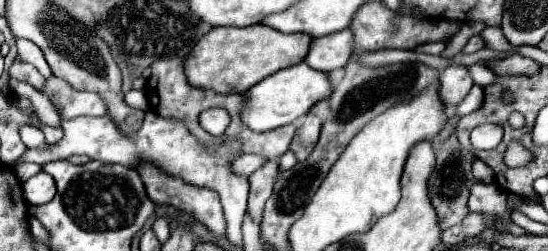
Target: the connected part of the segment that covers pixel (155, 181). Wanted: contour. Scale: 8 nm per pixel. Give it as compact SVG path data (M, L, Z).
M147 162L147 164L139 164L135 168L147 188L147 194L153 202L159 202L159 204L171 204L171 206L179 206L181 210L187 210L195 216L197 222L205 224L213 234L225 234L225 218L223 218L223 206L221 206L221 200L219 200L219 194L209 190L209 188L197 188L197 186L191 186L191 184L185 184L181 178L173 178L169 174L165 174L157 164L153 162Z

